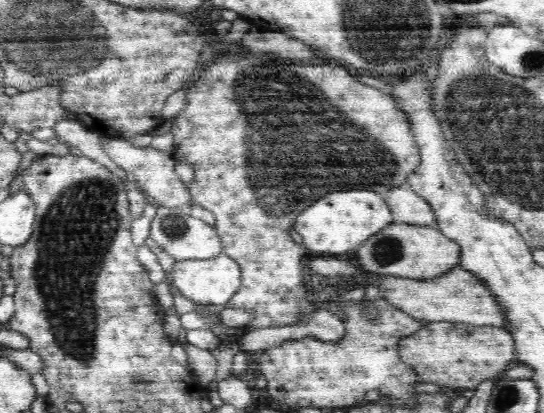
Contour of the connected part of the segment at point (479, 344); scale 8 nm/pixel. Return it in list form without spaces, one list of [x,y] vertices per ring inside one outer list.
[[[452,321],[427,323],[416,333],[399,339],[398,354],[418,374],[419,381],[438,387],[475,389],[485,379],[498,377],[512,365],[513,337],[506,327]]]

